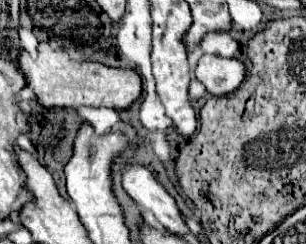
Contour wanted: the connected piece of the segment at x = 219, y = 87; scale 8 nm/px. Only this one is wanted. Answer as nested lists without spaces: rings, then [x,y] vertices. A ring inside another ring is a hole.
[[[204,54],[196,66],[196,80],[214,96],[224,96],[236,90],[244,80],[244,64],[236,58],[220,58]]]

